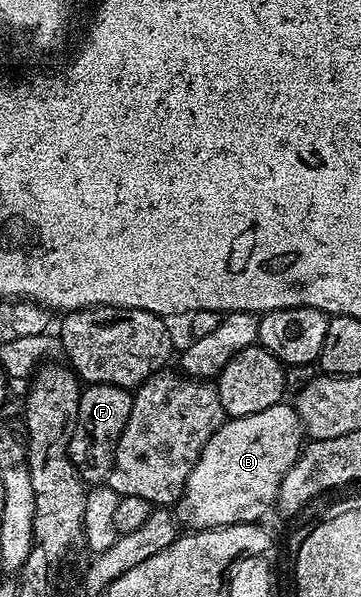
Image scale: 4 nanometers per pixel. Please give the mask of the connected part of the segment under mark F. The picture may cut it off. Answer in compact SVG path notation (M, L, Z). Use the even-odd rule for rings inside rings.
M90 384L82 391L79 398L79 418L69 443L69 457L76 464L77 473L86 485L97 486L108 481L109 471L113 468L113 455L123 434L123 426L127 426L127 418L131 418L132 405L133 392L128 388Z

